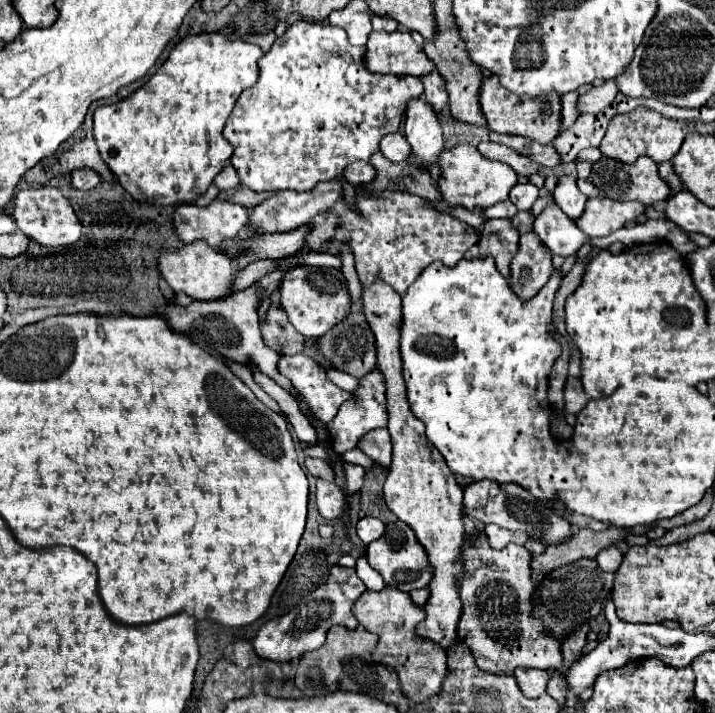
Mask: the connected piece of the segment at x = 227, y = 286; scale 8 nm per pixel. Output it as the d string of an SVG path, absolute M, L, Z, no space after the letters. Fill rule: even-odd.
M202 240L174 252L162 252L158 258L158 268L174 292L184 292L192 300L222 300L232 294L232 282L236 274L232 274L230 258L224 252L210 248Z

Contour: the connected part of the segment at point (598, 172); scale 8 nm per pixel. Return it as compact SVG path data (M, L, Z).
M646 156L638 158L634 164L622 164L618 160L610 158L600 158L592 166L592 176L590 182L600 188L608 198L612 200L636 200L646 206L654 206L658 202L664 202L670 198L670 186L666 180L660 178L658 174L658 164Z

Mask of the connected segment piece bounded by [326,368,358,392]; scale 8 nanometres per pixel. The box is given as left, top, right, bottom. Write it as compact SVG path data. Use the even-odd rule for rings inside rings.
M328 368L328 370L326 370L326 378L330 378L338 388L348 390L348 392L354 392L356 386L358 386L358 380L356 380L356 378L352 378L350 374L344 374L344 372L340 372L340 370Z

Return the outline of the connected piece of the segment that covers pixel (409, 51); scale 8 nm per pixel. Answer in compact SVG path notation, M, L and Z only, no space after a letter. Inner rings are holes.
M406 30L372 32L366 42L366 68L376 74L424 76L434 70L434 62Z

